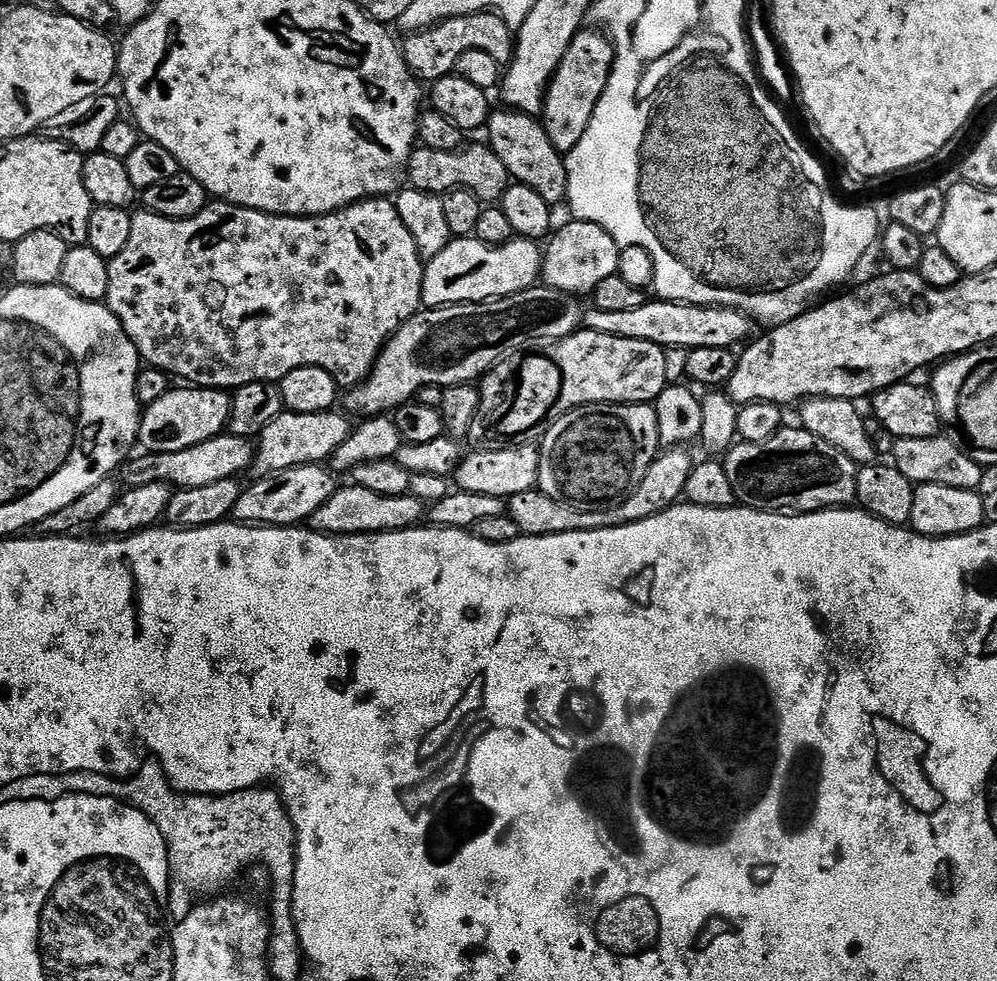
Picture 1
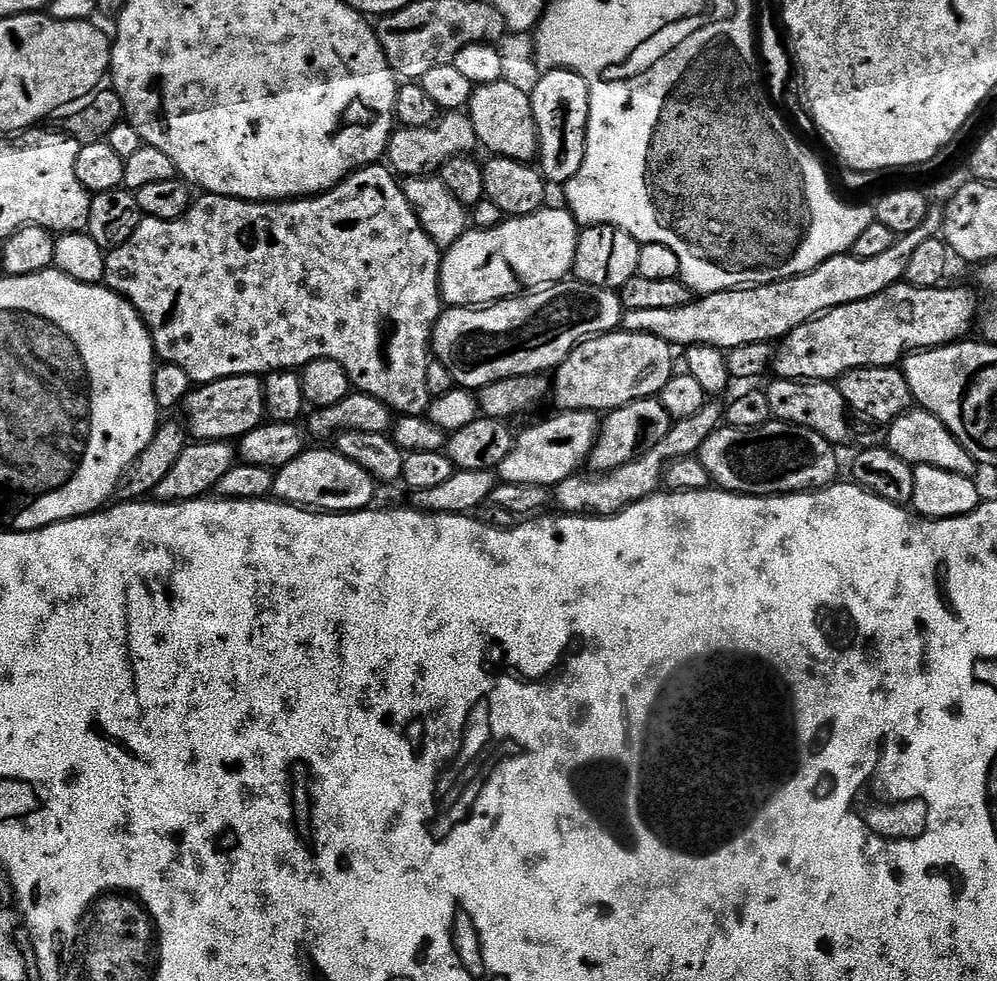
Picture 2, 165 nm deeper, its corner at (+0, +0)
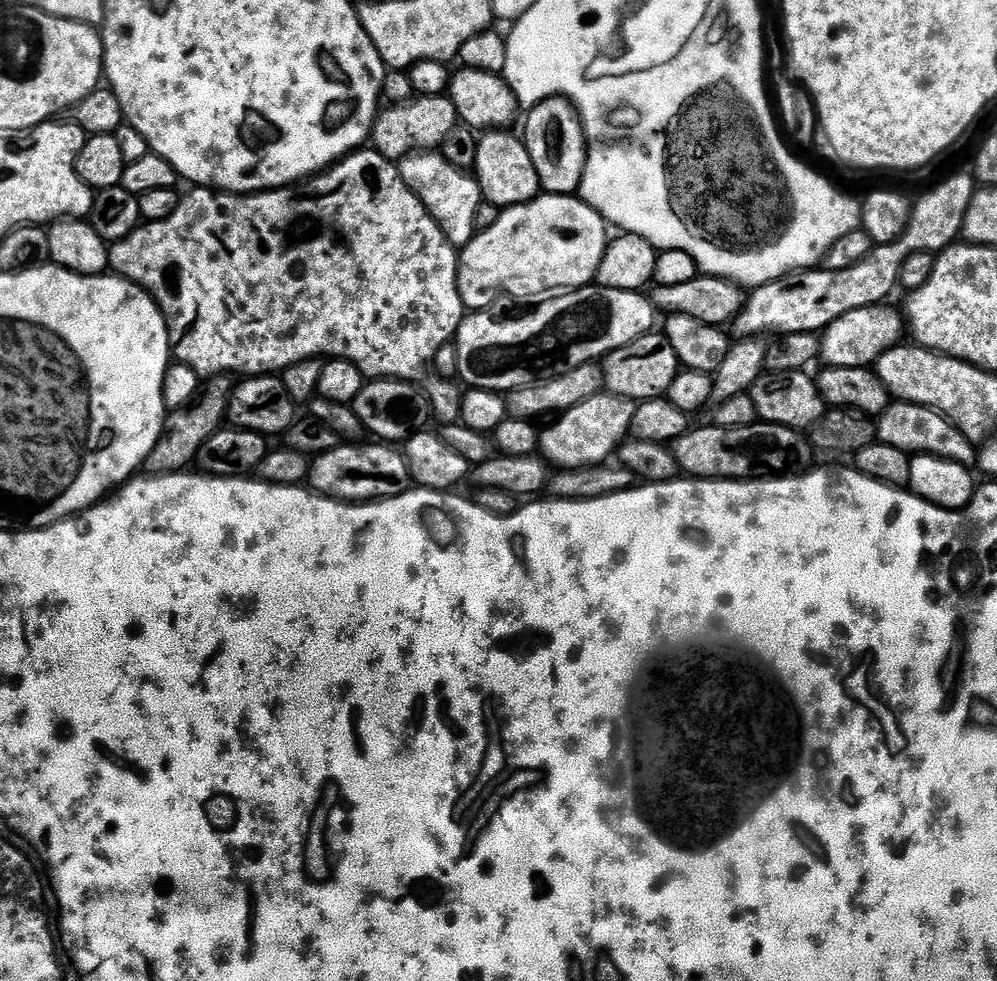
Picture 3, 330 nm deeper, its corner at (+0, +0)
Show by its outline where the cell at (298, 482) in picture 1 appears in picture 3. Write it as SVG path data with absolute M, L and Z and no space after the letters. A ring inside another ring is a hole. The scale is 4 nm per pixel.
M384 442L368 443L337 446L315 457L310 464L311 491L345 502L375 502L381 498L401 496L403 492L409 491L412 475L408 472L403 451L396 449L395 452L392 449L395 447Z

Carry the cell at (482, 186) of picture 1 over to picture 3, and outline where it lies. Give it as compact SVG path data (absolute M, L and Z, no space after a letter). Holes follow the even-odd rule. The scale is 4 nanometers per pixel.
M447 94L443 96L416 96L407 104L393 104L385 107L377 115L376 123L372 126L370 144L387 160L399 162L417 150L439 149L440 144L446 142L450 130L457 127L458 117L451 96Z

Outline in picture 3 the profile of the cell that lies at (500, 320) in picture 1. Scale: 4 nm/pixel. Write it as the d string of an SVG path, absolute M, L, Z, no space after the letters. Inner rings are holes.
M589 286L561 291L541 299L533 312L516 316L513 320L491 320L484 310L476 310L465 319L456 331L454 343L459 379L468 383L469 389L484 388L487 392L507 394L513 388L524 388L553 376L561 376L583 364L599 361L616 348L626 346L638 338L649 335L656 324L657 309L643 291L627 292Z

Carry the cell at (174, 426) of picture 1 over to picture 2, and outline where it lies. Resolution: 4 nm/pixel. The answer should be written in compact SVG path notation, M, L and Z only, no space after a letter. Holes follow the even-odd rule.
M231 376L193 387L182 401L183 423L193 441L235 441L265 423L264 385L259 376Z

